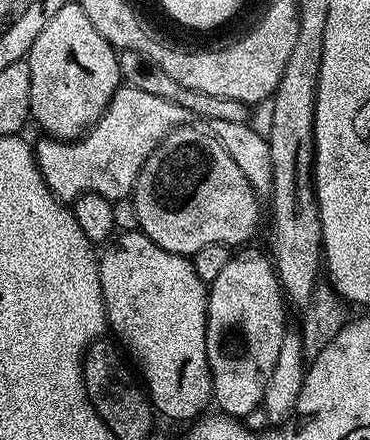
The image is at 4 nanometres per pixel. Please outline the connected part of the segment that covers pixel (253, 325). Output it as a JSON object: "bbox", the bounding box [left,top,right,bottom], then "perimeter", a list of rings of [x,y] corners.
{"bbox":[205,248,287,419],"perimeter":[[[241,248],[236,251],[227,260],[226,266],[219,272],[219,277],[216,278],[207,286],[207,297],[205,299],[205,347],[207,348],[207,360],[209,361],[209,375],[213,378],[213,397],[212,401],[217,402],[217,406],[222,415],[244,419],[244,414],[249,414],[253,409],[257,410],[262,405],[264,400],[264,389],[267,388],[267,382],[271,378],[272,368],[275,366],[275,360],[279,355],[279,344],[283,344],[287,327],[285,327],[285,310],[287,311],[287,303],[284,293],[281,289],[281,281],[277,278],[277,271],[273,269],[273,264],[270,255],[264,249],[249,250],[253,248]]]}

